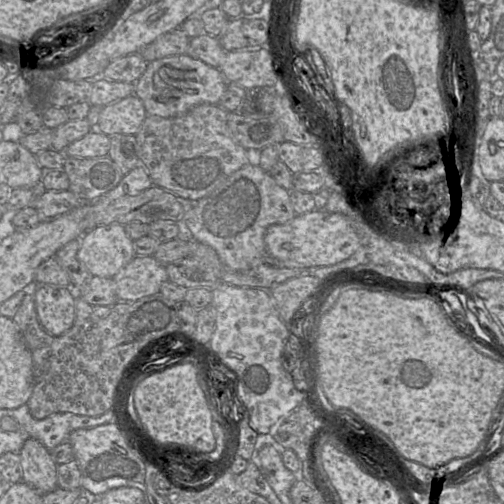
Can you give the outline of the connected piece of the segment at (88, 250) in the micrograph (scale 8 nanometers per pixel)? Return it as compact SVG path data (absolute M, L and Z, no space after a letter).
M121 224L100 225L80 238L77 258L92 276L113 278L136 256L132 241Z

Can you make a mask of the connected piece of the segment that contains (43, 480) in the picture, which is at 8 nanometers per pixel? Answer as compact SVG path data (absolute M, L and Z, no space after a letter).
M28 438L20 452L22 481L41 494L58 488L57 464L50 451L37 439Z

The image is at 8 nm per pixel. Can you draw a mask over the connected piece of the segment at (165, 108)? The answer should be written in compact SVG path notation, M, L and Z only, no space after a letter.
M182 54L148 62L144 73L134 83L134 95L143 102L147 116L174 118L202 104L217 105L227 86L228 81L218 68Z

